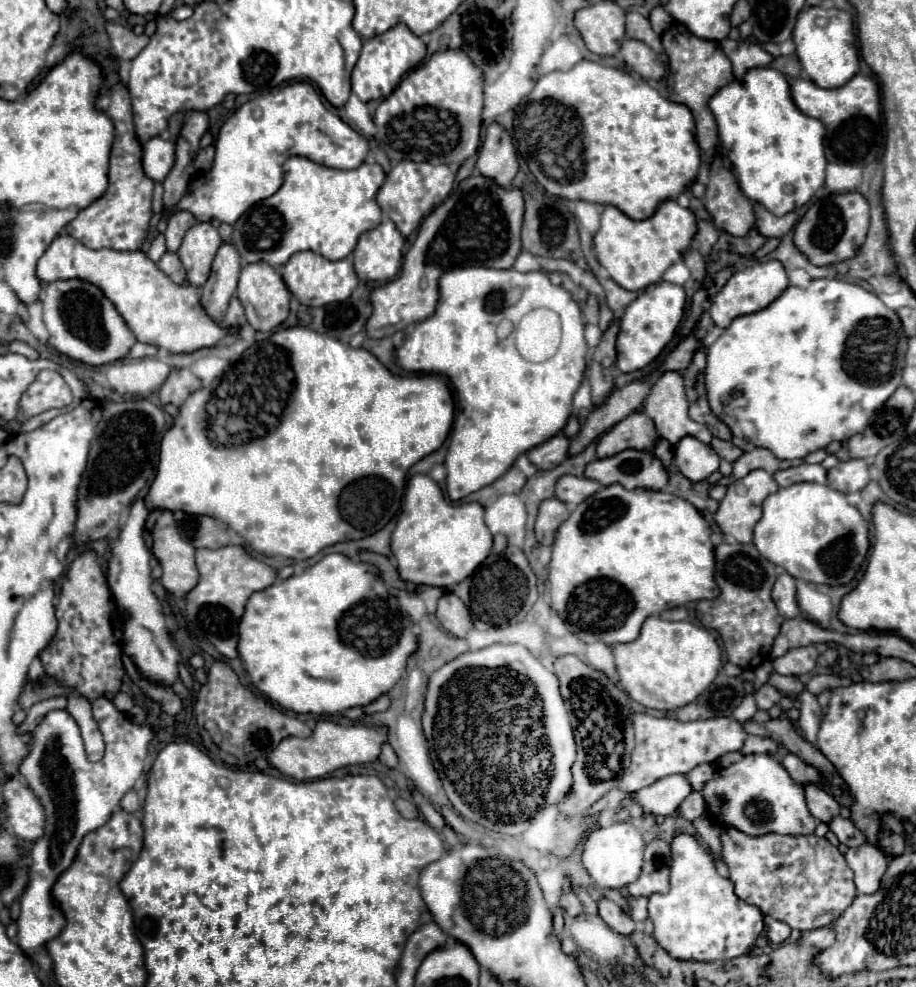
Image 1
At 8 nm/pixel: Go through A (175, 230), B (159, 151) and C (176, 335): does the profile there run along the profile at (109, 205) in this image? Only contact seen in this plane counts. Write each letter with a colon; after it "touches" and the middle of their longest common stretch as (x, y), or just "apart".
A: apart
B: touches (142, 166)
C: touches (97, 249)

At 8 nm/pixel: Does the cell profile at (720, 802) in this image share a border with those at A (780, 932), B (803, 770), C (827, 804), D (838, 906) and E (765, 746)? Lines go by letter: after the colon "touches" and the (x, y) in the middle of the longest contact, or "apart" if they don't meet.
A: apart
B: touches (789, 773)
C: touches (807, 805)
D: touches (765, 833)
E: touches (760, 753)

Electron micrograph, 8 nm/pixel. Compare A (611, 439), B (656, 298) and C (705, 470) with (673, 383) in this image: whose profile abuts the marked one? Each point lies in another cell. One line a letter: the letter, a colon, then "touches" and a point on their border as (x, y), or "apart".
A: touches (653, 422)
B: apart
C: touches (693, 437)

